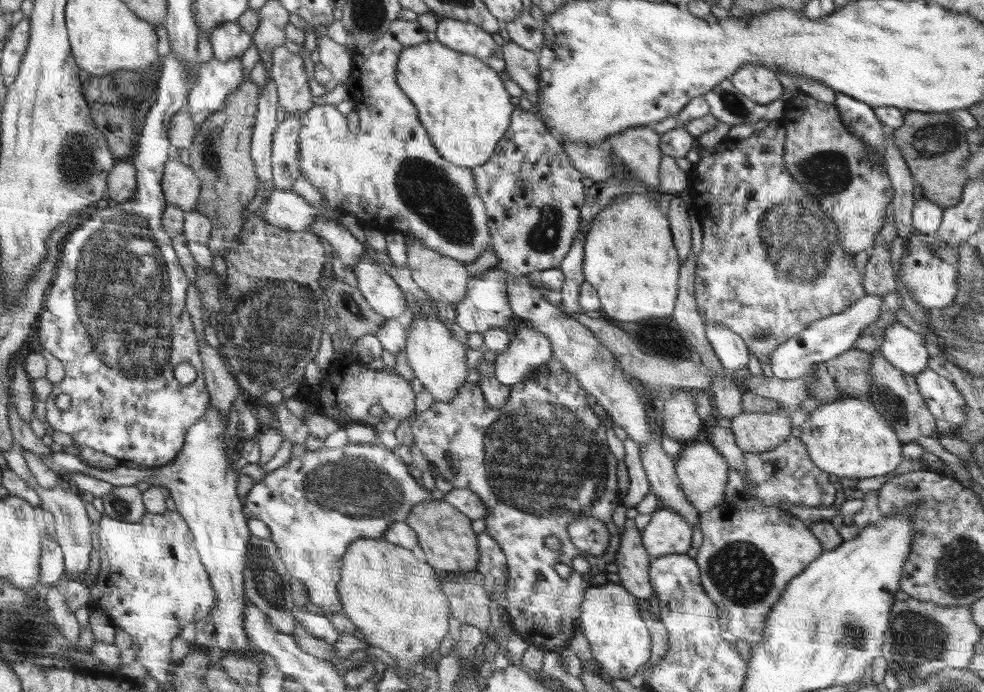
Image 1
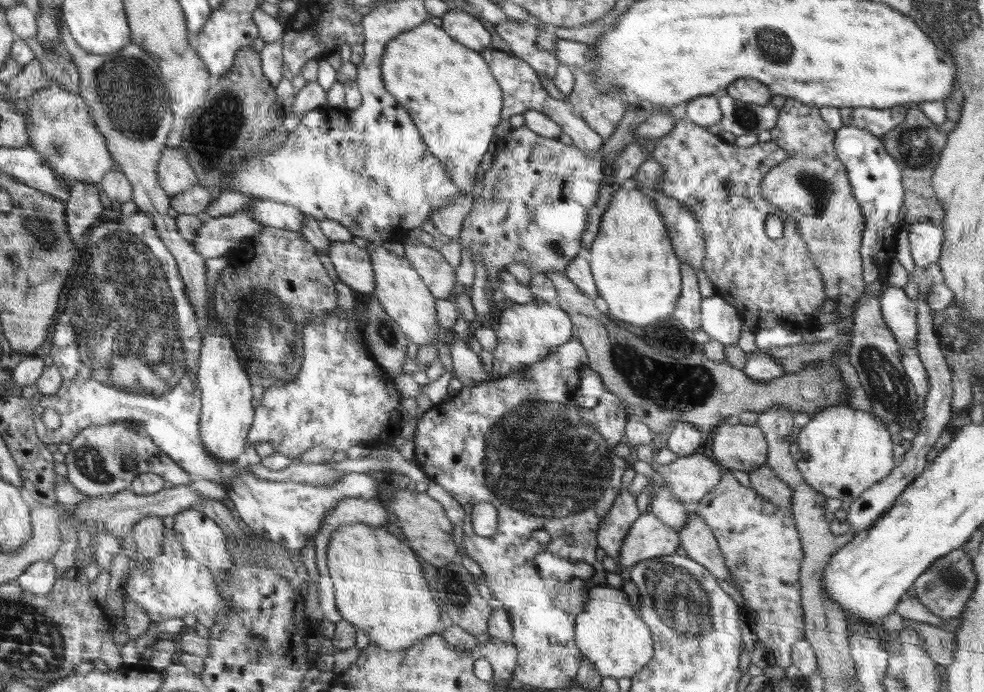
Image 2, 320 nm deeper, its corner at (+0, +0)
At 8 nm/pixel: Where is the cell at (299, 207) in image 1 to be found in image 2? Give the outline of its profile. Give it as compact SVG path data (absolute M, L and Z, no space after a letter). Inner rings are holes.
M245 209L234 215L225 215L219 218L205 218L200 226L198 235L192 242L195 251L204 260L226 256L229 249L241 242L243 237L251 239L264 230Z

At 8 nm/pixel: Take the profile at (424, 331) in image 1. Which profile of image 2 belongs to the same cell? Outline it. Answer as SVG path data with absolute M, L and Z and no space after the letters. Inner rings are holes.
M368 243L365 248L371 258L372 270L374 270L375 287L373 294L377 297L378 302L403 329L403 333L408 335L408 338L414 344L434 344L440 342L438 347L438 358L443 365L445 372L452 372L451 350L448 350L446 344L448 332L441 332L440 338L432 338L437 336L436 329L439 328L438 310L434 310L434 295L431 293L427 283L423 282L418 271L411 265L411 262L404 258L398 257L391 251L388 251L382 246L376 246L373 243Z

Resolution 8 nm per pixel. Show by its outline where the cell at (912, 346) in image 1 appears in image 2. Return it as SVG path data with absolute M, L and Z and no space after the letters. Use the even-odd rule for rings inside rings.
M884 283L886 288L884 288L883 293L879 297L879 303L881 306L881 313L884 322L888 325L888 328L892 331L895 336L897 343L901 348L914 347L917 346L917 302L912 301L906 293L904 293L903 287L897 287Z

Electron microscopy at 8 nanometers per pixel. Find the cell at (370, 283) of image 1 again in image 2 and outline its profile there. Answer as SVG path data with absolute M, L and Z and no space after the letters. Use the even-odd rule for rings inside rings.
M332 241L327 252L339 280L353 290L372 293L375 287L370 255L355 243Z

